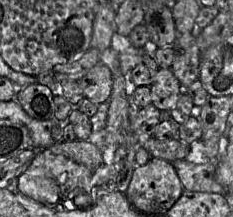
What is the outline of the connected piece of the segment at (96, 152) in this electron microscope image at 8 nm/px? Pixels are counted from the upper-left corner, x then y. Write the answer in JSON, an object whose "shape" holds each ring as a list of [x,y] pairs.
{"shape":[[[75,140],[72,142],[56,142],[45,150],[62,155],[81,164],[91,171],[103,164],[103,152],[89,141]]]}

